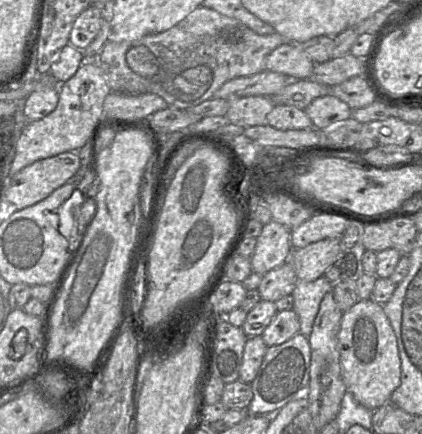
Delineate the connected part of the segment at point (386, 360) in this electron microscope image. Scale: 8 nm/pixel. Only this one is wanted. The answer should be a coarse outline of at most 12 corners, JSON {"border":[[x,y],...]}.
{"border":[[383,305],[344,312],[343,381],[373,411],[401,384],[396,335]]}

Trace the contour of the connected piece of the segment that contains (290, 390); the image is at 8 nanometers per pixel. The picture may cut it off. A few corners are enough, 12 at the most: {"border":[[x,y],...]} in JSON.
{"border":[[300,332],[270,346],[249,416],[273,416],[304,395],[311,348]]}

